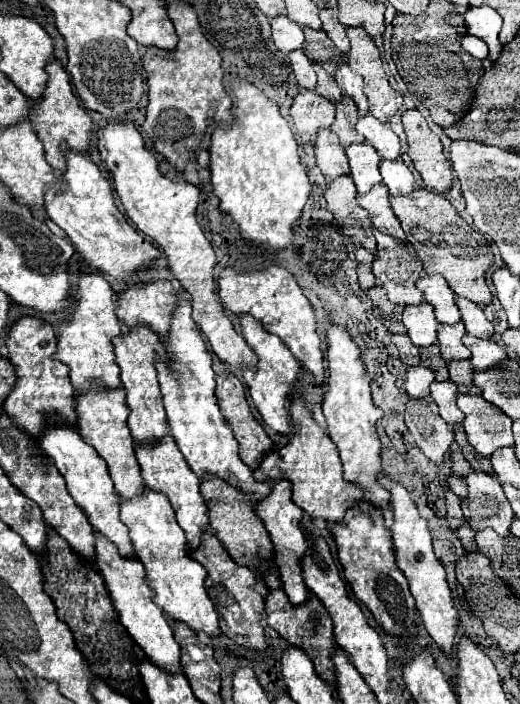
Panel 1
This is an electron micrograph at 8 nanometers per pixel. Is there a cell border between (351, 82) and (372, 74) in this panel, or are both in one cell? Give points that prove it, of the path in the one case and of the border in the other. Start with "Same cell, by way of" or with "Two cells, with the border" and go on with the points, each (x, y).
Two cells, with the border (346, 62), (351, 66), (351, 69), (353, 71), (359, 73), (359, 75), (363, 78), (363, 91), (366, 100), (368, 101), (368, 112)

